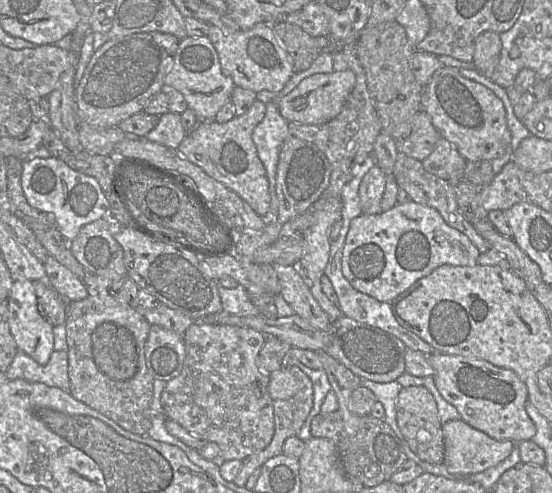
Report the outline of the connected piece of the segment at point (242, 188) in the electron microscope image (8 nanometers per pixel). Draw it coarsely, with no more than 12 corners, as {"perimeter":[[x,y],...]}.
{"perimeter":[[267,97],[200,121],[177,149],[260,217],[271,199],[252,134]]}

